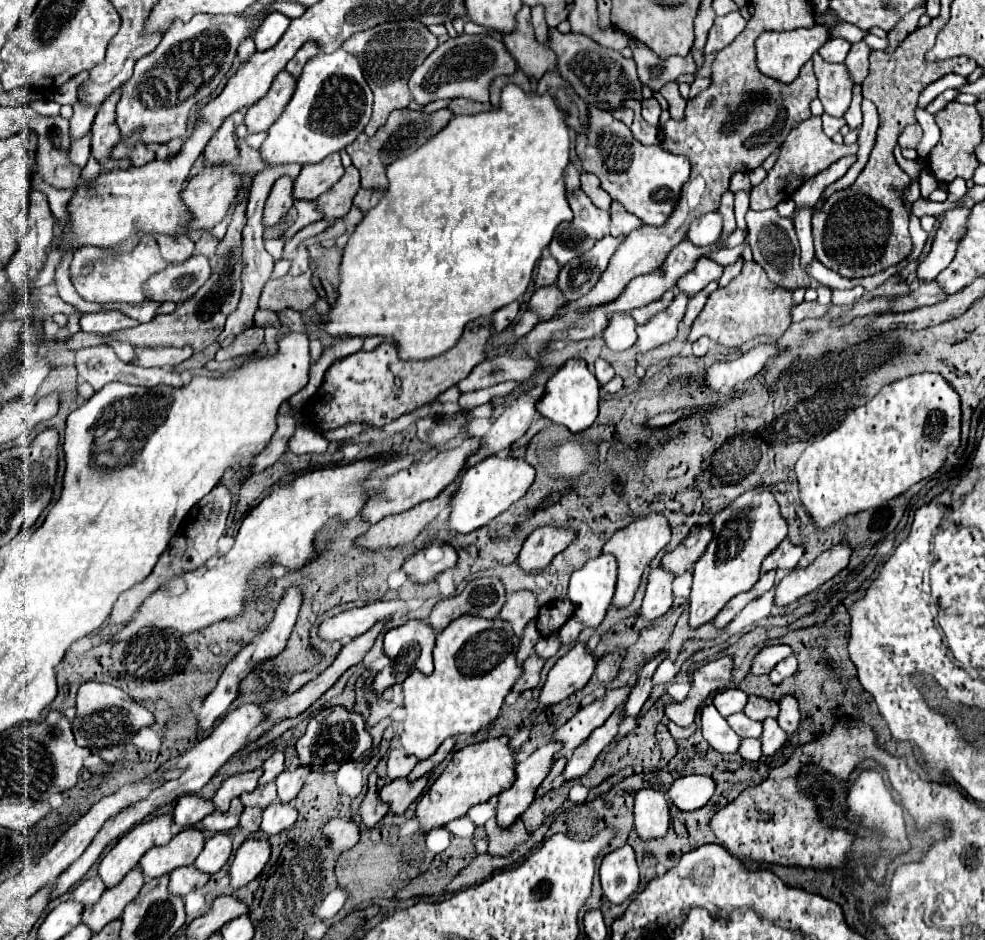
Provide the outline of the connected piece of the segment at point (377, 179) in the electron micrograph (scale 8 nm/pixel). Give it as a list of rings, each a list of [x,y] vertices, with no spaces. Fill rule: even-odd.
[[[401,108],[401,110],[391,112],[387,124],[383,124],[383,128],[379,128],[375,132],[375,136],[369,138],[365,134],[359,134],[345,150],[351,156],[353,166],[359,168],[359,172],[361,172],[361,188],[365,188],[365,190],[387,190],[385,168],[391,162],[395,162],[397,158],[411,154],[411,146],[419,148],[419,144],[423,144],[427,140],[427,132],[429,132],[429,136],[433,136],[435,132],[439,132],[445,126],[445,122],[449,118],[451,118],[451,114],[447,110],[433,116],[433,114],[423,114],[421,110]]]

